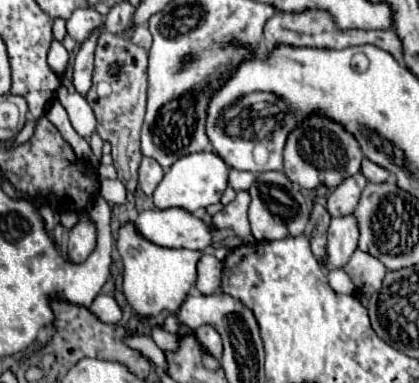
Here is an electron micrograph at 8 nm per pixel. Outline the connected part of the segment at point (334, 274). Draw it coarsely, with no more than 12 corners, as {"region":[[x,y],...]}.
{"region":[[342,269],[330,271],[328,281],[336,293],[352,293],[352,281]]}

